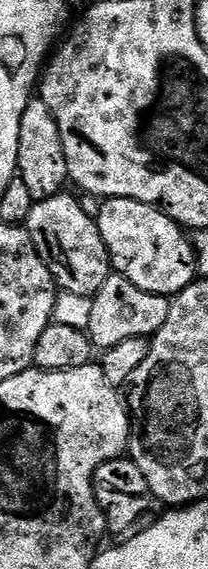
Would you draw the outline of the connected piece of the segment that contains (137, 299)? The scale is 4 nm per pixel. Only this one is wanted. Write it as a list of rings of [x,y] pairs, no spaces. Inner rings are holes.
[[[115,272],[108,275],[106,284],[102,284],[100,291],[92,298],[92,304],[86,333],[93,347],[100,352],[114,348],[114,344],[122,344],[122,340],[151,339],[162,328],[162,324],[166,324],[166,316],[172,307],[165,295],[142,292],[142,288],[130,284],[130,280]]]

